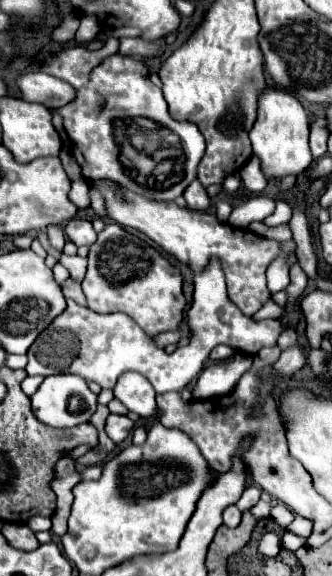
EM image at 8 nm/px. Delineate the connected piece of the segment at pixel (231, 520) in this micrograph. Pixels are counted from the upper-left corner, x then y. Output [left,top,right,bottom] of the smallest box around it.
[224,504,242,528]

